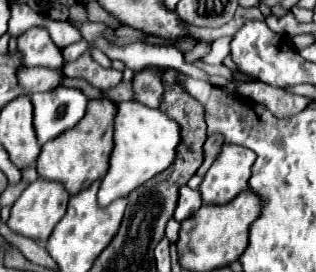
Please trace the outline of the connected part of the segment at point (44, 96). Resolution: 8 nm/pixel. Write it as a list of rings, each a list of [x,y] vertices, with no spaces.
[[[59,85],[53,91],[33,93],[31,103],[35,109],[33,127],[37,141],[45,145],[79,123],[79,119],[85,115],[87,97],[75,87]]]

